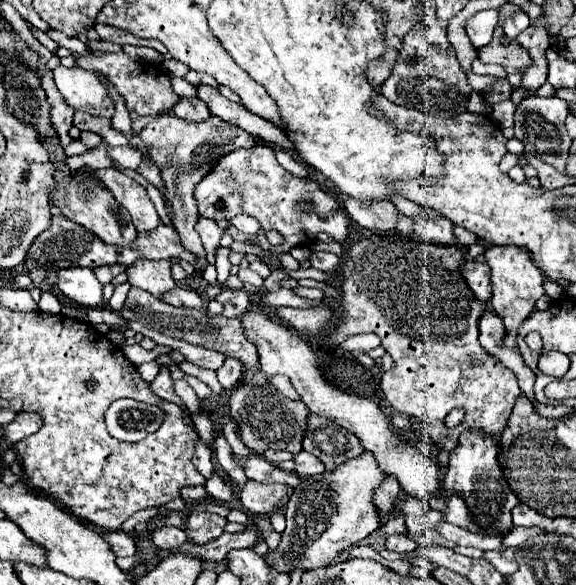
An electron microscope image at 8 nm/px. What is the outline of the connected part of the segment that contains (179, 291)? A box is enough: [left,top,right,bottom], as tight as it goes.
[161,287,203,309]

